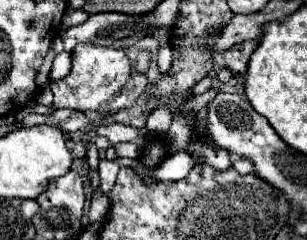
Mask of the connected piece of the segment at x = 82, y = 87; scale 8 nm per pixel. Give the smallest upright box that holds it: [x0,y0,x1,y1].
[51,43,131,111]

